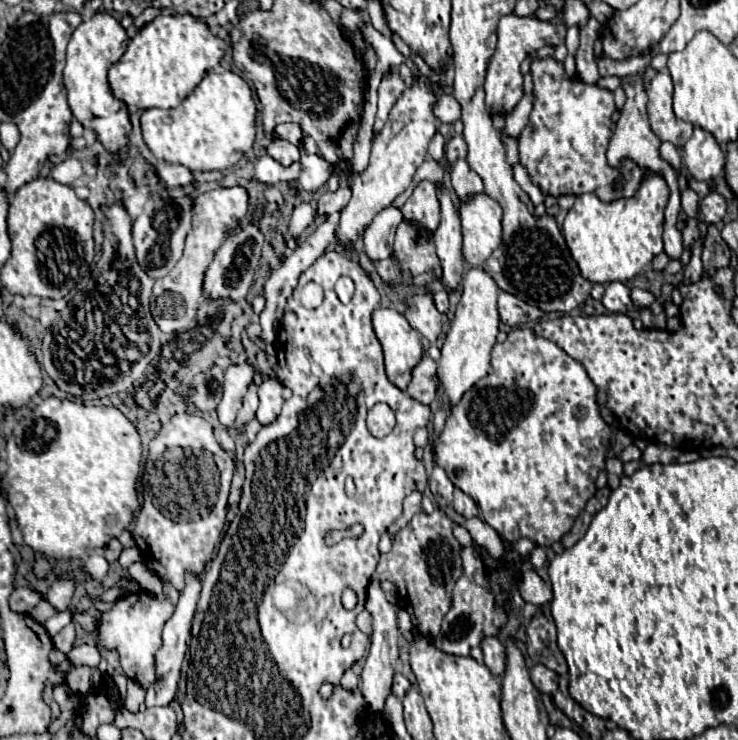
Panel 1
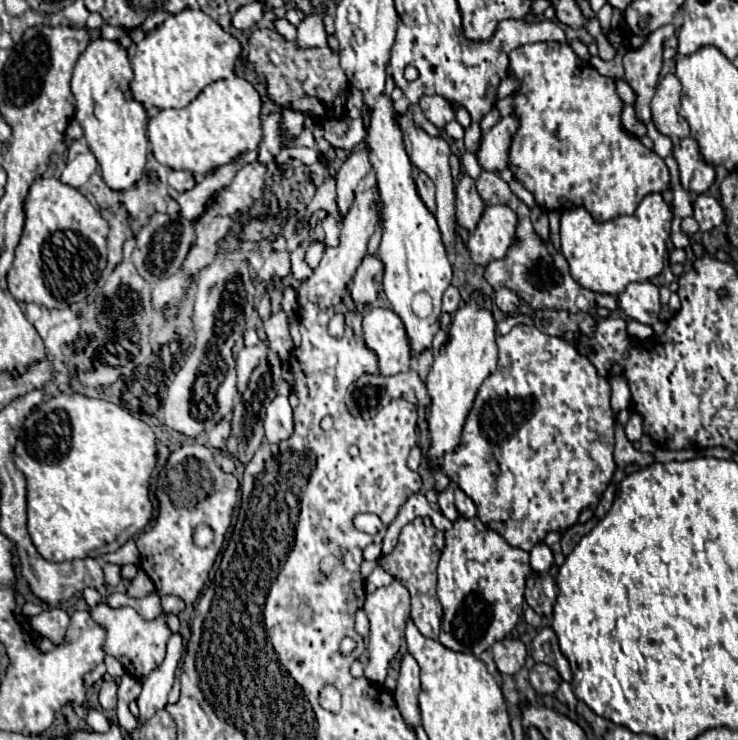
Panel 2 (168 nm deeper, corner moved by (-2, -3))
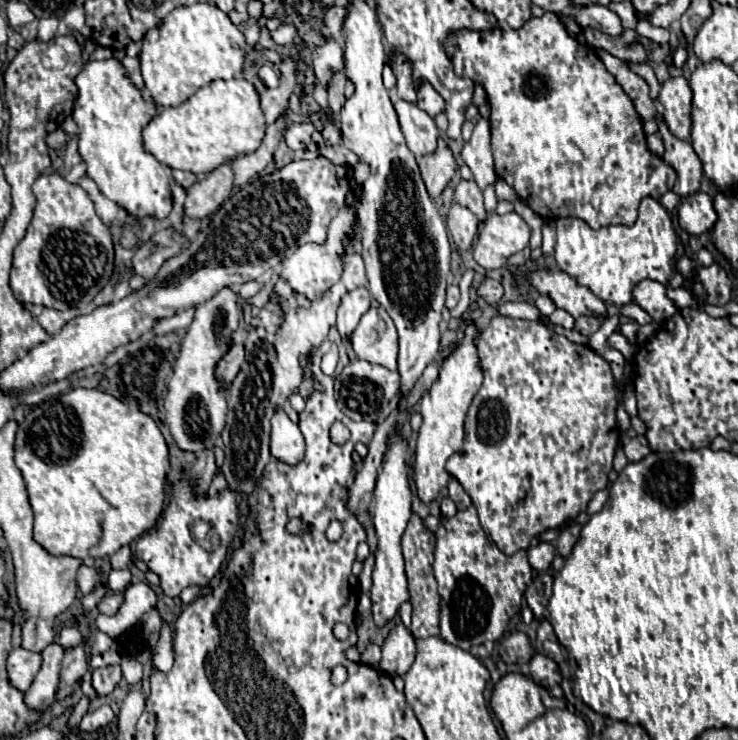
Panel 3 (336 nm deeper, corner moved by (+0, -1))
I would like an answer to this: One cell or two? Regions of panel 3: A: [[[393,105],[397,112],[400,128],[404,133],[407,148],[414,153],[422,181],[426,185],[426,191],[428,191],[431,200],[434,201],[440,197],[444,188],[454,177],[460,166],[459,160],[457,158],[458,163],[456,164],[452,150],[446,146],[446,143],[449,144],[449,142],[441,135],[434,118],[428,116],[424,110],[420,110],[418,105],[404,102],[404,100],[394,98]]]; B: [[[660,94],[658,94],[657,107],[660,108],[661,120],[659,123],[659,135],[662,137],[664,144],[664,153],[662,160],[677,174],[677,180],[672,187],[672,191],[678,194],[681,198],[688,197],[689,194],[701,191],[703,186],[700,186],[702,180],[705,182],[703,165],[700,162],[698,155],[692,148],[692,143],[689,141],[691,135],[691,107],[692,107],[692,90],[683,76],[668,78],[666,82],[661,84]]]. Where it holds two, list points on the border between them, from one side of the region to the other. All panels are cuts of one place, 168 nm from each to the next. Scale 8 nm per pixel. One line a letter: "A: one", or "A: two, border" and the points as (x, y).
A: two, border (441, 135), (437, 139), (436, 149), (432, 153), (424, 154), (417, 159)
B: two, border (661, 120), (677, 137), (688, 141)

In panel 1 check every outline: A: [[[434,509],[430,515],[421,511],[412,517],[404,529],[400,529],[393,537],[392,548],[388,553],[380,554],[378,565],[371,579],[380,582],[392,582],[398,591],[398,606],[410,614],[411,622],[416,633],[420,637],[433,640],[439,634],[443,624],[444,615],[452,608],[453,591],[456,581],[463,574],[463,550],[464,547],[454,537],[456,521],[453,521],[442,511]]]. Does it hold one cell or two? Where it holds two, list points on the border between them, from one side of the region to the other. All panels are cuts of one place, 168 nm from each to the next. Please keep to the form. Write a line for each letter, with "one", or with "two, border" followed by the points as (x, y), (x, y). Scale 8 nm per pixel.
A: one

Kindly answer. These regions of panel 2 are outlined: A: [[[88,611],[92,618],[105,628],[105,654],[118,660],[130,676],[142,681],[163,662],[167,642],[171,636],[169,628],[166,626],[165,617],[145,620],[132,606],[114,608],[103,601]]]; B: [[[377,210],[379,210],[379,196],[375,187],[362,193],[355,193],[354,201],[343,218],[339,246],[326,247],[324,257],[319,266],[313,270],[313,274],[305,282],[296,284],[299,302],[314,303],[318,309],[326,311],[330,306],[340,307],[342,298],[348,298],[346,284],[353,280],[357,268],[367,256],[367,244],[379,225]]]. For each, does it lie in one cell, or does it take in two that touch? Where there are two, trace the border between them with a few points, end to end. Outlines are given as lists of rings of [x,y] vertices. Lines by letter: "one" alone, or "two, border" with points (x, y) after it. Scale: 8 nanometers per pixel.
A: one
B: one

